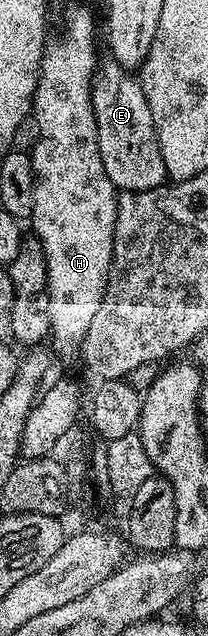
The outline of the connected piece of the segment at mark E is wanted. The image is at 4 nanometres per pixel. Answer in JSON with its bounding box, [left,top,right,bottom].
[92,59,168,192]

